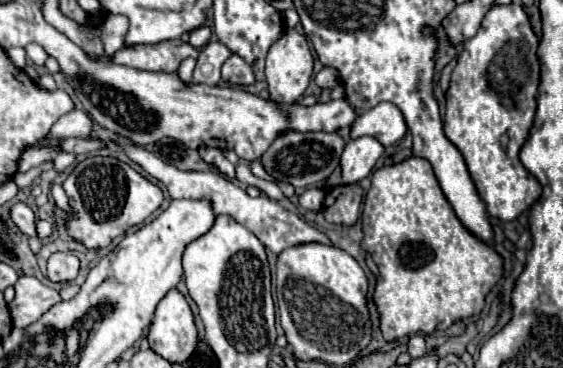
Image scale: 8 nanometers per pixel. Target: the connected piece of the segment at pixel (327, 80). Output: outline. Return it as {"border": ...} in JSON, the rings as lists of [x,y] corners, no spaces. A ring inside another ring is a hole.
{"border":[[[325,66],[325,68],[315,76],[315,82],[317,82],[317,86],[321,86],[321,88],[335,88],[341,80],[339,80],[339,74],[337,74],[335,68]]]}

